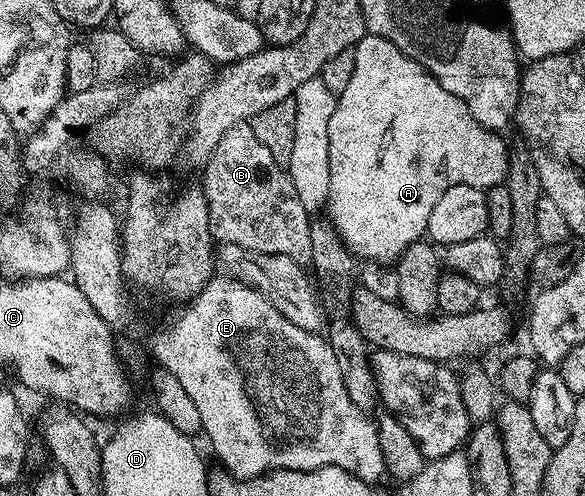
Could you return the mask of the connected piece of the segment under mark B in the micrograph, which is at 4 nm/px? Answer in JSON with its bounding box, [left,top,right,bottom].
[202,124,311,266]

